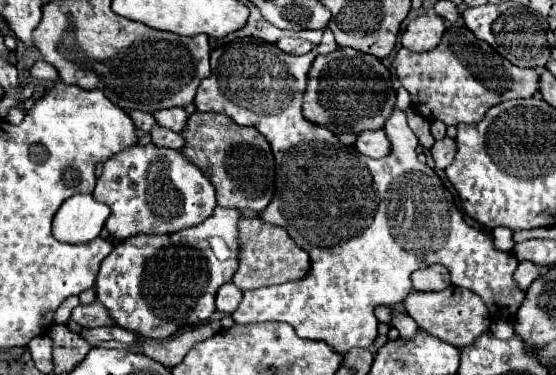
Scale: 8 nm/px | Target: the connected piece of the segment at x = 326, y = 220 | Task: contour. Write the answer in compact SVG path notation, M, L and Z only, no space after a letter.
M329 27L323 29L321 43L305 55L289 55L279 51L273 43L265 43L253 37L241 37L217 47L211 53L211 71L227 73L211 73L211 77L203 79L199 85L195 97L197 111L225 113L237 125L255 127L269 141L279 171L279 193L275 193L269 207L261 213L261 219L283 227L291 235L291 239L311 257L309 277L293 283L245 291L243 301L233 313L235 323L285 321L293 325L299 337L325 341L339 353L347 353L353 347L371 347L377 337L379 325L373 309L377 305L403 303L403 299L413 288L410 278L413 271L435 263L449 269L453 285L477 293L483 303L487 303L487 309L495 311L497 317L513 319L525 297L525 293L517 287L513 279L519 261L513 253L499 251L493 245L491 233L469 225L439 175L429 165L419 163L416 151L419 142L408 127L404 111L394 108L384 125L391 143L391 155L383 159L369 159L361 155L355 147L345 147L343 143L339 143L339 137L333 131L309 123L303 117L303 93L307 89L309 67L317 55L331 53L335 49L337 43Z

